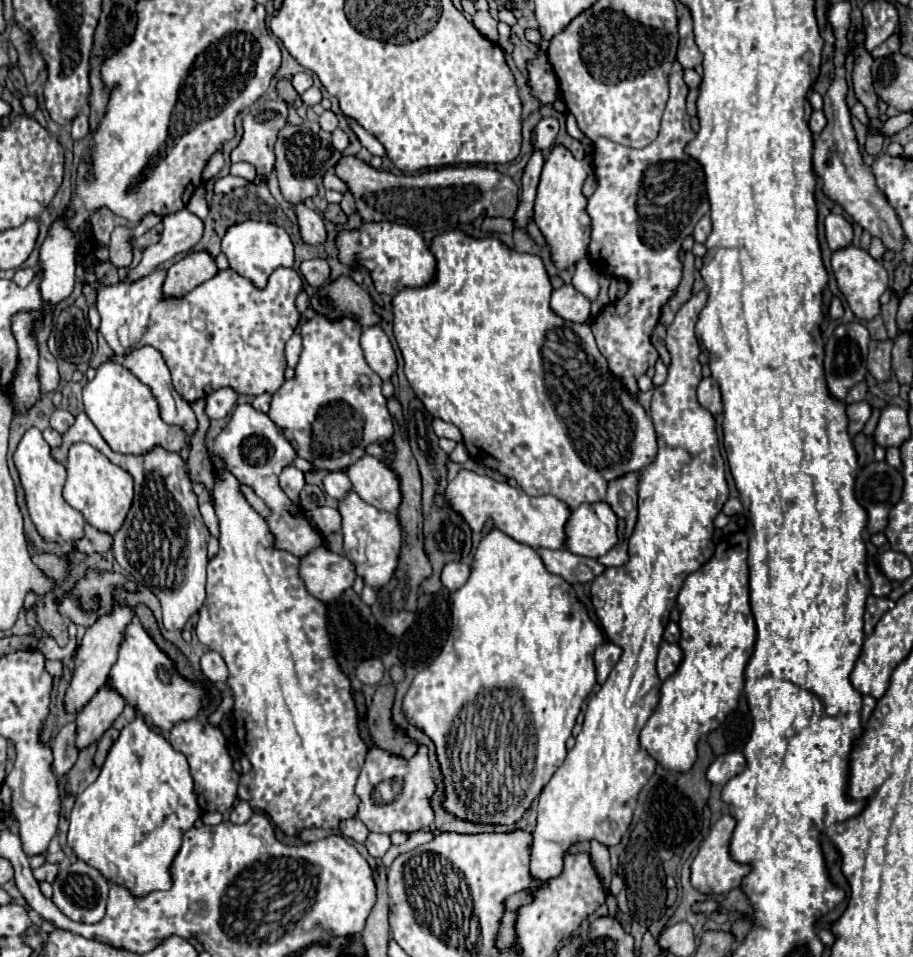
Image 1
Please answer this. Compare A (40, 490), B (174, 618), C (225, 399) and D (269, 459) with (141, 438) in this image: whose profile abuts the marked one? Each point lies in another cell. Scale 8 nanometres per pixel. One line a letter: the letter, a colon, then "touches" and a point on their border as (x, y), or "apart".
A: apart
B: touches (118, 451)
C: apart
D: apart

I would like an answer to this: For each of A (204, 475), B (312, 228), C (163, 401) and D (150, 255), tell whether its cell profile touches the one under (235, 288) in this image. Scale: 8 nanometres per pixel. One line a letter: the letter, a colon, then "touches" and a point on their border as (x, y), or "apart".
A: touches (197, 399)
B: apart
C: touches (165, 365)
D: touches (144, 275)

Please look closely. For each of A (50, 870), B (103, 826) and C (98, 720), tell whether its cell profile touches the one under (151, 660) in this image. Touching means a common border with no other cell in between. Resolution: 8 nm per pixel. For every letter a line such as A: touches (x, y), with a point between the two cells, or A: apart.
A: apart
B: touches (148, 723)
C: touches (117, 693)

